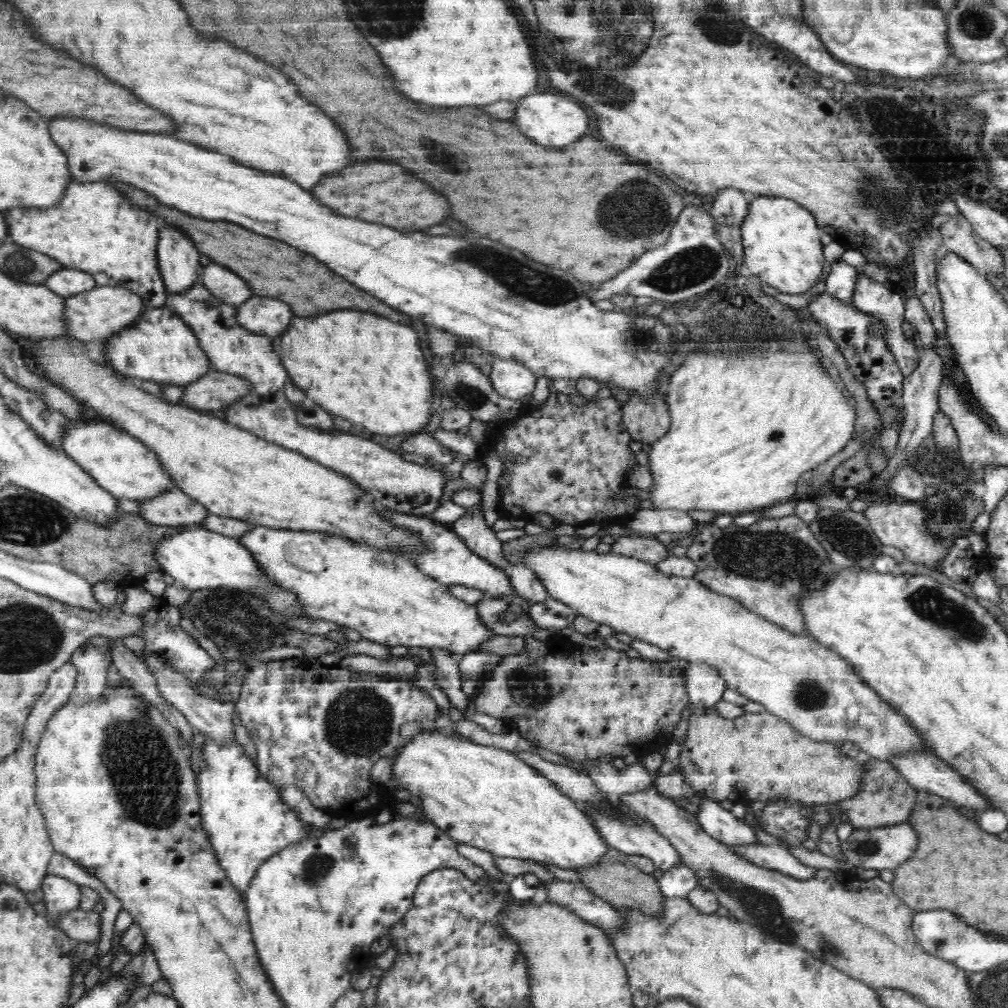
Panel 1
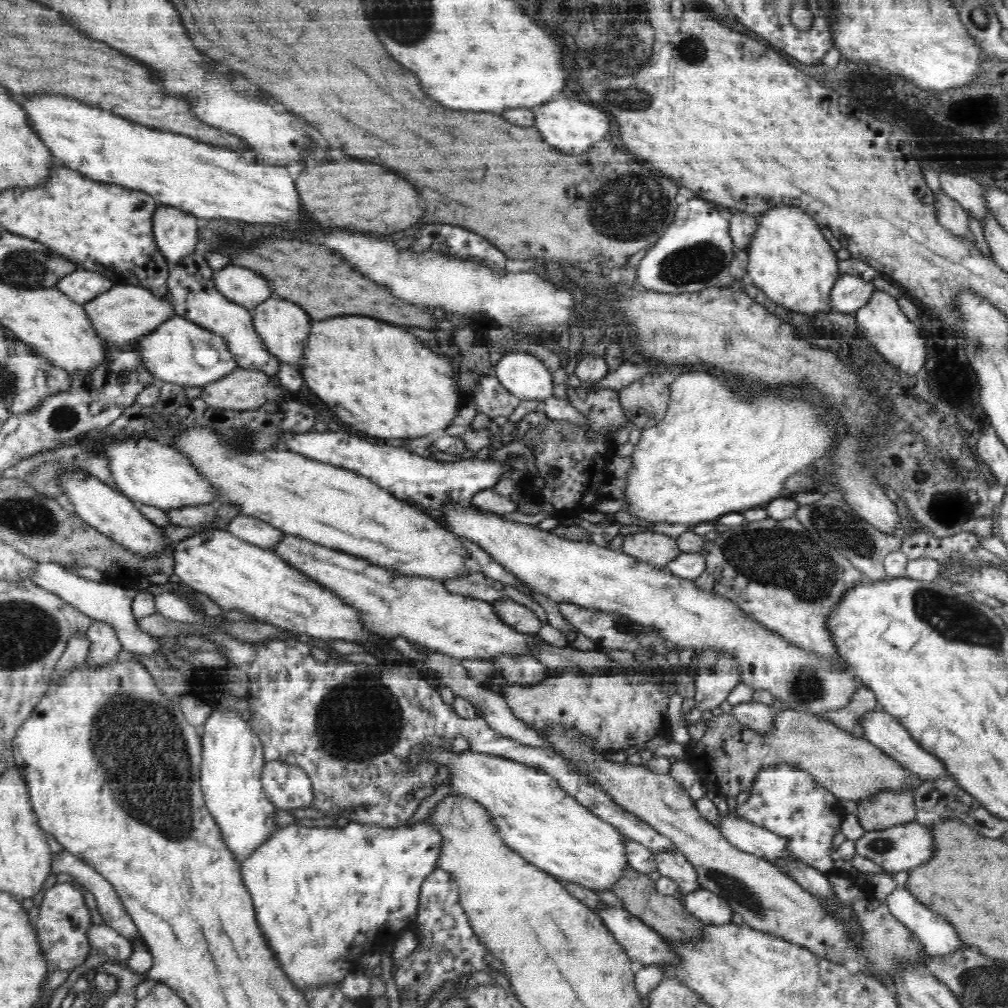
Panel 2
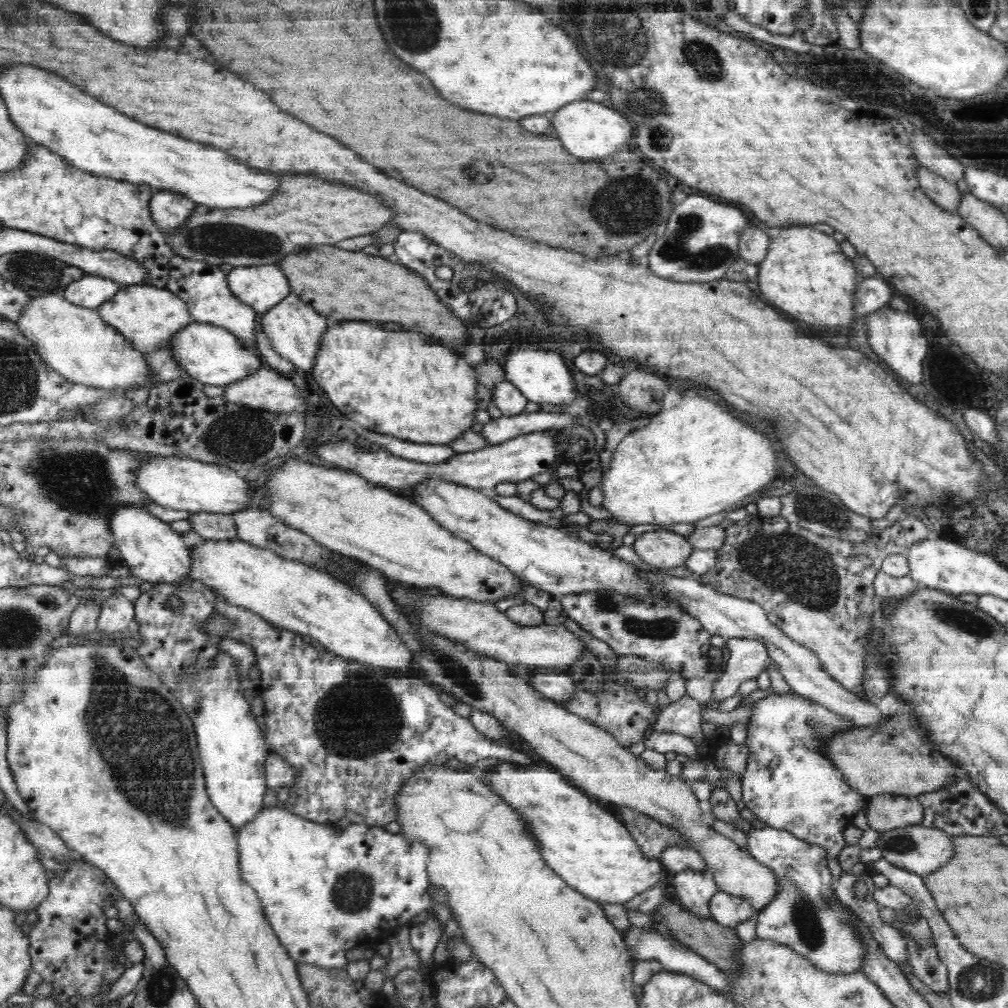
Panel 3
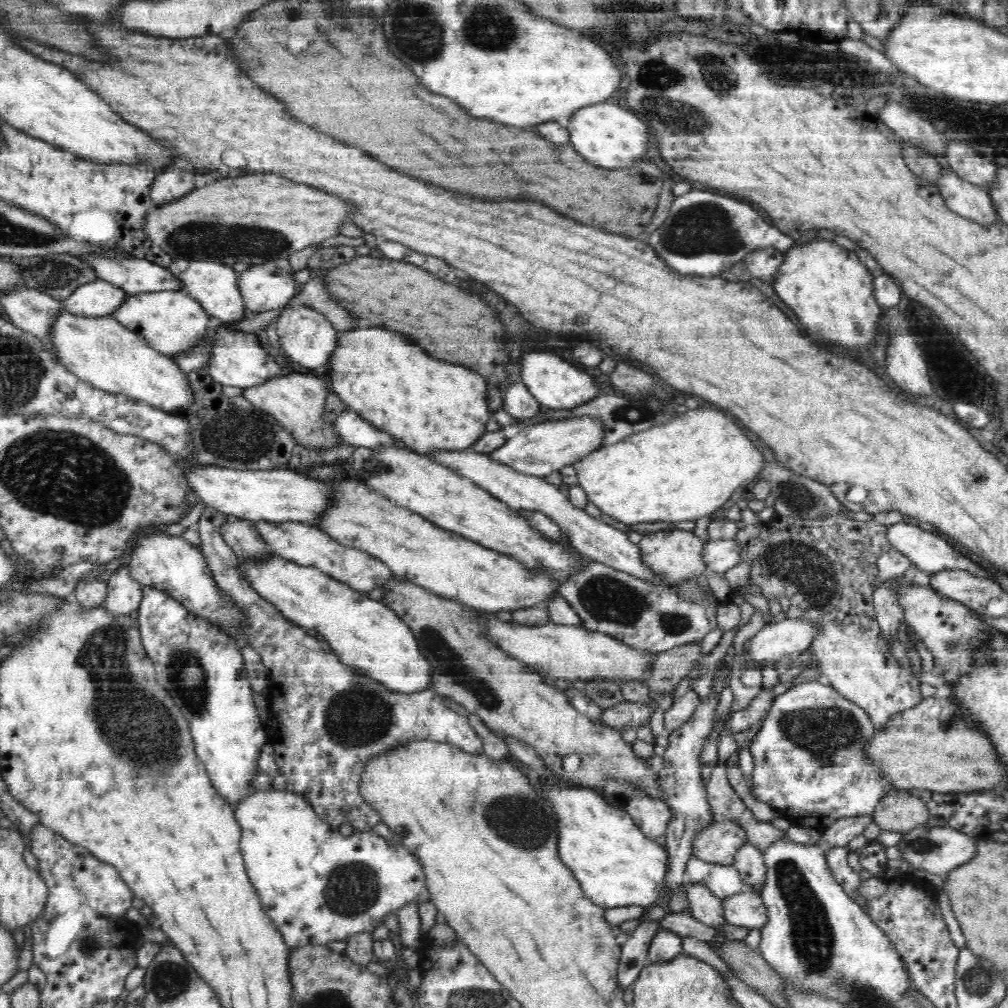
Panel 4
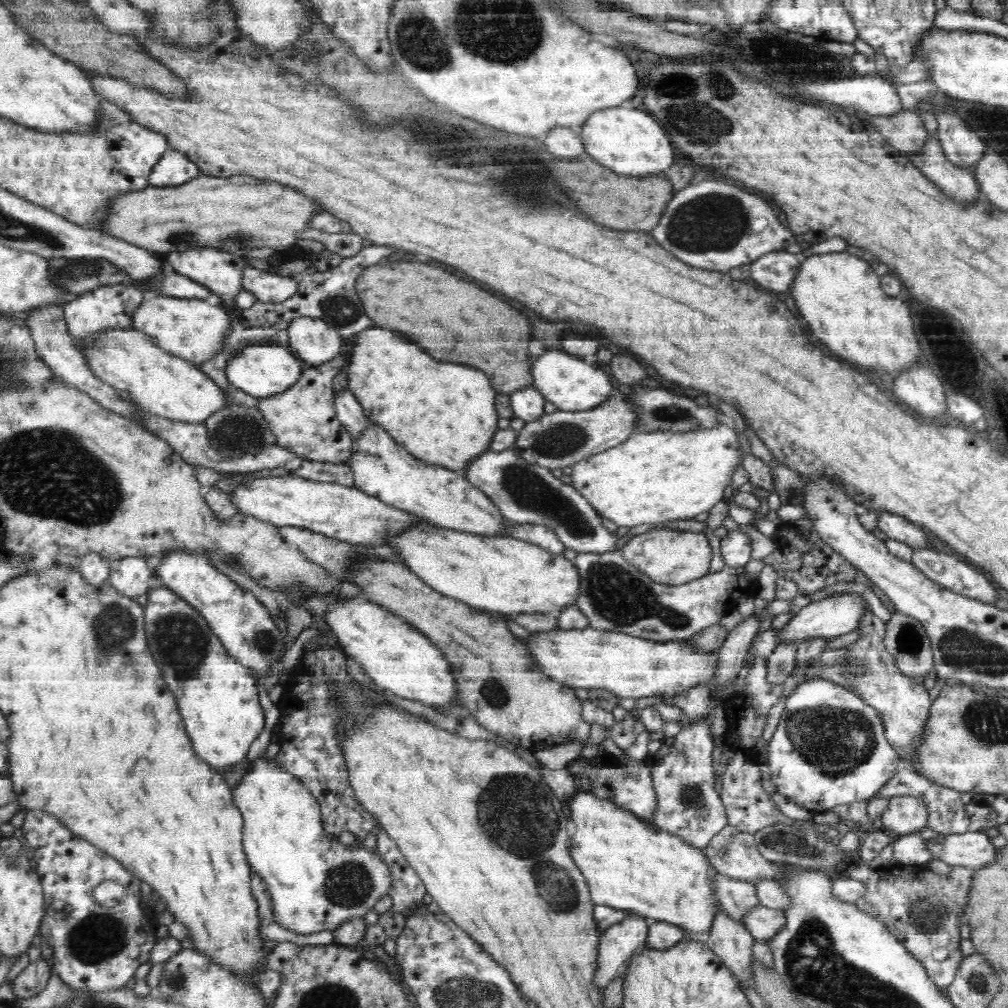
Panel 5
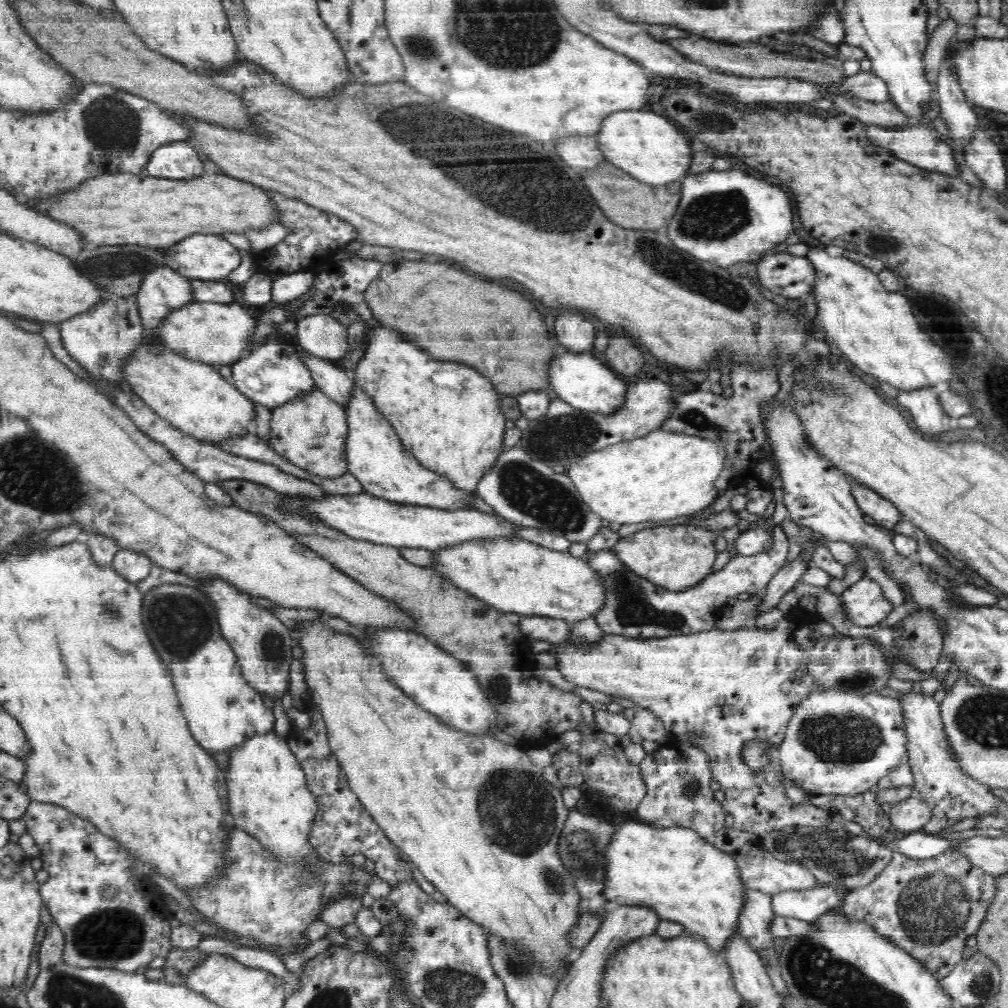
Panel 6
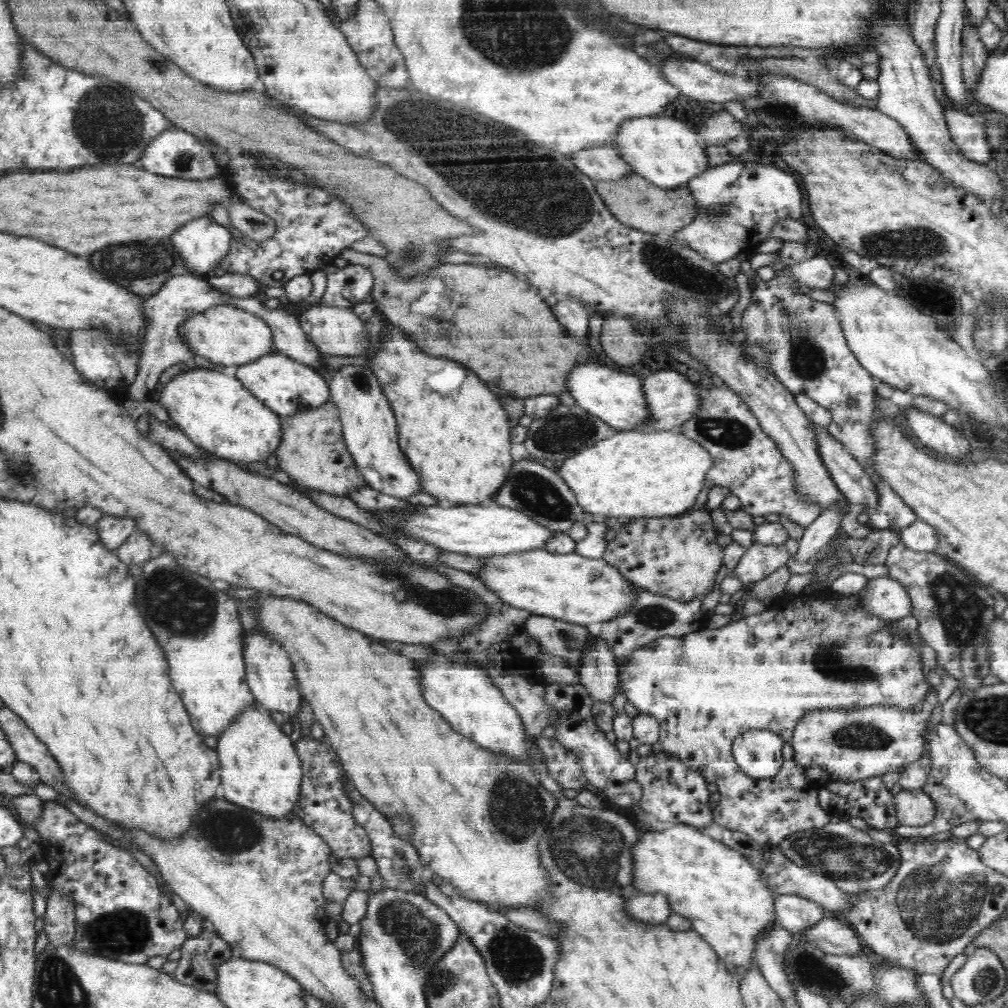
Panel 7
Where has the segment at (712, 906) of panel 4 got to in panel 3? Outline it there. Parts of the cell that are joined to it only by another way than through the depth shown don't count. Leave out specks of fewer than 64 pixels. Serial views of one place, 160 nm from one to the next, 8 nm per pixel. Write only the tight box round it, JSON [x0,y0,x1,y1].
[669,870,719,919]

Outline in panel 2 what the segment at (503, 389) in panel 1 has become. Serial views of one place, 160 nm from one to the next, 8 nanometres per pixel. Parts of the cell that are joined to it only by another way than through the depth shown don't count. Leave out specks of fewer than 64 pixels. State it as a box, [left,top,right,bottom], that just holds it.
[493,351,554,401]

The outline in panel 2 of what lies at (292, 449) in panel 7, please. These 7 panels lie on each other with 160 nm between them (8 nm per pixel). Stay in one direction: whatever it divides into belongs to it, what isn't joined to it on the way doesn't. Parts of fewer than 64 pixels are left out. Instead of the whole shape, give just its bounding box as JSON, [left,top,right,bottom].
[200,368,284,410]

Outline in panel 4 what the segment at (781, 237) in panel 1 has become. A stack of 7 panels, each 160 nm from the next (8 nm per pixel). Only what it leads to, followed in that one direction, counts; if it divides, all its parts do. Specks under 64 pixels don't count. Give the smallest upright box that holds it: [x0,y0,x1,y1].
[771,240,882,348]

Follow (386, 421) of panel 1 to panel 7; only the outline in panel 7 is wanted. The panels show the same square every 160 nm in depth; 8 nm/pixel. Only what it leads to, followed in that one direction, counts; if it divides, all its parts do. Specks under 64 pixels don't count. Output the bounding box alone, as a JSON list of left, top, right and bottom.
[363,336,516,505]

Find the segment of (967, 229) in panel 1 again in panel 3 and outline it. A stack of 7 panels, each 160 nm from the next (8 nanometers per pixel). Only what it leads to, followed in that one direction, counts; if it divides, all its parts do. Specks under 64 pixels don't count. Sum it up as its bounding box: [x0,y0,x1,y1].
[917,166,961,213]

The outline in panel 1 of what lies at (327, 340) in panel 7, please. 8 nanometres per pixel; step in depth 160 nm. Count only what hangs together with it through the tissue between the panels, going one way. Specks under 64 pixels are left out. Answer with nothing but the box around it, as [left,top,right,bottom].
[236,297,293,340]

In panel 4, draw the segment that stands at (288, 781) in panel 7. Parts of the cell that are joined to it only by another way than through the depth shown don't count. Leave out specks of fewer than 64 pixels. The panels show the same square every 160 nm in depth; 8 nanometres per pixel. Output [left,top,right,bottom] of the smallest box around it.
[235,790,431,948]

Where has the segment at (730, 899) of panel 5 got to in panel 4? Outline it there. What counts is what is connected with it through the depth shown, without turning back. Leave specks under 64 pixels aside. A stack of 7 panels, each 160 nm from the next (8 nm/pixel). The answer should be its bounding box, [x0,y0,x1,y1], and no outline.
[684,855,748,900]

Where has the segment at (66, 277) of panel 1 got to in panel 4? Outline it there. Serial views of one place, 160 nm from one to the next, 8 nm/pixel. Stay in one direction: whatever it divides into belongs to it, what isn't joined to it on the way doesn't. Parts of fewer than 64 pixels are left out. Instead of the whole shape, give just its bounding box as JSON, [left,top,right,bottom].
[64,279,127,318]

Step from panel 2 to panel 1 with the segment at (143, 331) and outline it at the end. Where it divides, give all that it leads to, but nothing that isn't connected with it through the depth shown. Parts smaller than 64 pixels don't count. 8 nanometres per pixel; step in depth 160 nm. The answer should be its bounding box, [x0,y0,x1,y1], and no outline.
[66,286,147,342]

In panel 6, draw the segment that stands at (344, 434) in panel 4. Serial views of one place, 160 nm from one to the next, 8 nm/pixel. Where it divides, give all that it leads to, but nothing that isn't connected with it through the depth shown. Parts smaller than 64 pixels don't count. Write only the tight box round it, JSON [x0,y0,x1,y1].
[296,348,354,408]

